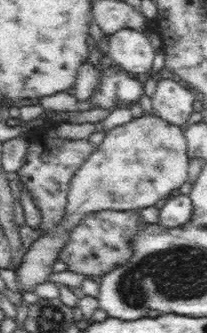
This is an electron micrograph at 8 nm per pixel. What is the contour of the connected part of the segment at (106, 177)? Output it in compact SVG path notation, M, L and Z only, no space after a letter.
M138 114L136 118L105 131L103 141L77 169L69 183L64 221L56 229L32 243L21 263L16 264L19 288L35 291L37 285L49 283L53 265L59 261L59 251L67 245L69 233L83 221L85 215L99 211L137 211L154 206L187 181L189 162L184 128L155 115Z

